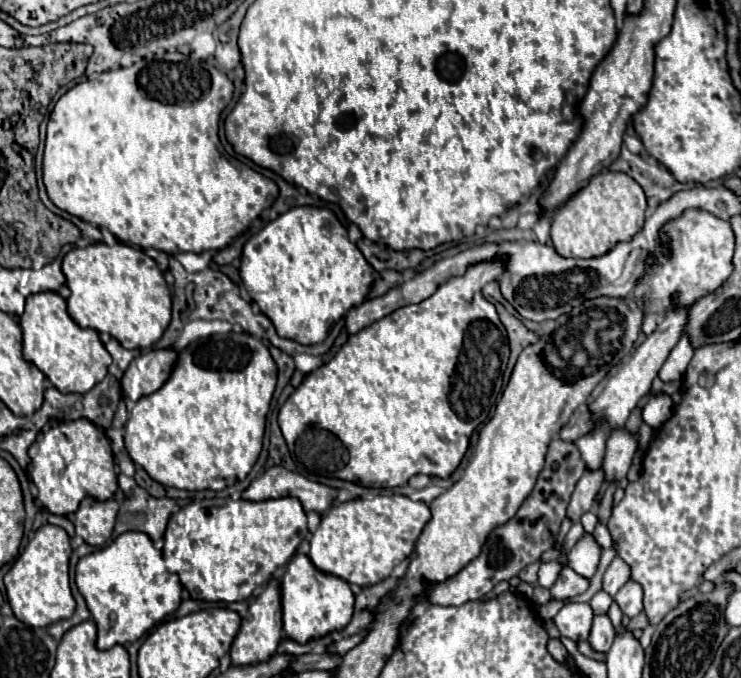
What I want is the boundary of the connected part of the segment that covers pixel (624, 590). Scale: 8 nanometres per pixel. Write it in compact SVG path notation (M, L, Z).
M630 580L630 582L626 582L626 584L620 588L620 592L616 594L616 602L620 604L620 608L622 608L622 612L624 612L626 616L634 618L634 616L644 608L644 606L642 606L642 594L644 594L642 586L640 586L638 582Z

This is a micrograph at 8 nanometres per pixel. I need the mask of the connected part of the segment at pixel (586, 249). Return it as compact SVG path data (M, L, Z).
M602 170L586 188L570 198L552 220L552 244L566 258L602 256L614 244L632 240L644 226L646 196L642 186L624 172Z

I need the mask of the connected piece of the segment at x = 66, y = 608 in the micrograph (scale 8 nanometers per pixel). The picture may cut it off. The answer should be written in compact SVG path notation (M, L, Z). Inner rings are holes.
M46 524L36 530L34 538L26 544L24 552L18 556L14 566L4 576L10 608L20 622L44 628L62 618L70 618L70 614L76 608L68 580L70 554L70 538L60 526Z

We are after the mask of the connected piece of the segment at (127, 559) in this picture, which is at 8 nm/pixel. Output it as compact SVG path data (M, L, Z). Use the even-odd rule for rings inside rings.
M142 532L120 534L112 544L80 558L76 586L98 626L98 650L138 640L180 606L182 584L176 574L166 572L162 554Z

